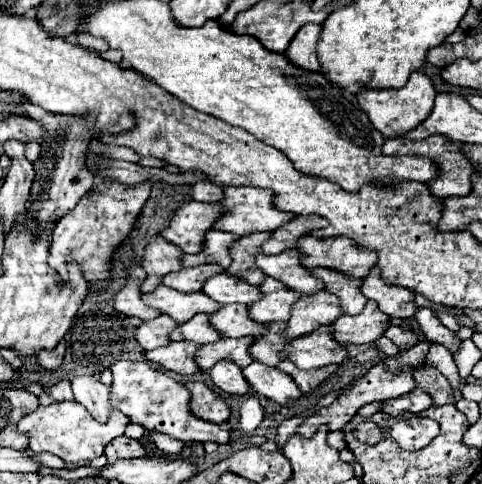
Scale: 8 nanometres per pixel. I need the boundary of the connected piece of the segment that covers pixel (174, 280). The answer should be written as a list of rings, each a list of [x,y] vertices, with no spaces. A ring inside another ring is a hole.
[[[203,264],[195,268],[181,268],[179,272],[171,272],[163,278],[163,284],[169,288],[175,288],[179,292],[199,292],[205,284],[215,274],[221,274],[223,268],[217,264]]]

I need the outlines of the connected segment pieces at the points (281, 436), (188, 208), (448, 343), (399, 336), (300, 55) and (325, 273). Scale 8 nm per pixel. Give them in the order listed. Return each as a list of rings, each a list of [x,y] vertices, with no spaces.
[[[293,416],[293,418],[289,418],[289,420],[285,420],[279,428],[277,428],[277,436],[275,436],[275,444],[277,444],[277,448],[281,450],[281,446],[287,442],[287,436],[291,436],[295,430],[297,430],[297,426],[303,422],[305,418],[299,418],[299,416]]]
[[[189,200],[173,214],[169,228],[165,228],[161,236],[179,246],[185,254],[197,254],[203,250],[205,232],[213,230],[213,222],[219,214],[223,214],[219,204]]]
[[[419,308],[417,314],[415,314],[415,320],[421,324],[425,336],[427,336],[431,342],[437,342],[437,344],[445,346],[451,354],[455,354],[455,352],[459,350],[459,346],[461,346],[463,340],[457,338],[451,330],[447,330],[447,328],[439,322],[439,318],[437,318],[437,314],[435,314],[433,310],[429,310],[429,308]]]
[[[391,326],[391,328],[387,328],[385,336],[387,336],[389,340],[393,340],[401,350],[409,350],[409,348],[413,348],[413,346],[419,342],[417,336],[413,336],[413,332],[409,332],[409,330],[403,328],[403,326]]]
[[[307,24],[303,26],[297,34],[295,40],[291,40],[287,52],[283,52],[287,56],[287,60],[291,60],[291,64],[299,64],[299,68],[307,68],[307,70],[319,70],[319,60],[315,54],[315,44],[319,38],[321,28],[317,24]]]
[[[315,268],[311,272],[325,282],[327,292],[339,296],[341,308],[343,308],[345,314],[363,312],[363,308],[367,304],[367,298],[361,292],[363,282],[359,278],[343,276],[343,272],[335,272],[335,270],[329,270],[329,268]]]

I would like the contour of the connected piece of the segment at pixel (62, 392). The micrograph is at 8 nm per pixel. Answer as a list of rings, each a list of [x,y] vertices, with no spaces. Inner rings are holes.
[[[61,380],[59,384],[51,386],[49,388],[49,394],[57,400],[57,402],[63,402],[63,400],[73,400],[73,392],[71,392],[71,382],[67,380]]]

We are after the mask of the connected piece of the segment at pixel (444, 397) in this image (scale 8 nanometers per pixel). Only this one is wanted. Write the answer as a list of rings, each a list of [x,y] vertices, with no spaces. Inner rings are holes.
[[[423,366],[415,372],[415,380],[417,380],[419,388],[423,388],[425,392],[431,394],[435,406],[455,403],[453,389],[439,370],[435,370],[431,366]]]

